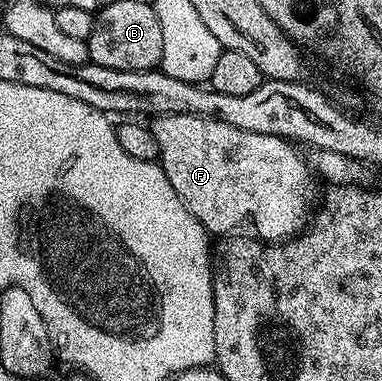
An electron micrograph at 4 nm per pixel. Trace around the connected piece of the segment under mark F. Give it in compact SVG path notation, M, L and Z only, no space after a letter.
M160 114L149 123L149 127L152 136L156 136L158 157L162 171L168 176L168 184L172 184L172 188L176 188L180 200L186 205L188 212L192 212L192 216L196 216L196 220L200 220L200 224L206 229L207 235L215 236L214 234L226 234L225 236L230 236L235 232L241 231L238 229L240 229L241 226L248 225L249 222L251 228L255 230L253 233L266 244L274 244L270 242L281 244L285 242L286 239L293 238L302 233L308 222L308 214L306 218L306 205L310 202L310 176L312 178L312 170L305 157L300 153L297 145L291 144L285 138L277 138L271 134L244 132L240 128L232 128L232 124L224 124L215 118L201 118L195 114Z

